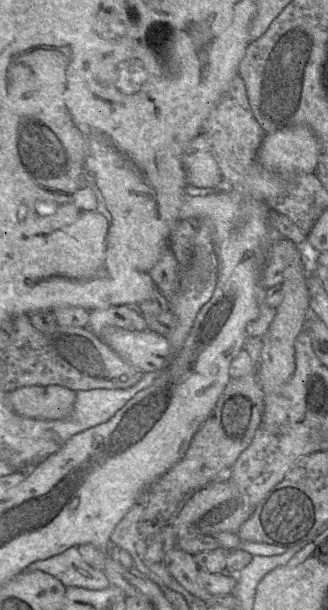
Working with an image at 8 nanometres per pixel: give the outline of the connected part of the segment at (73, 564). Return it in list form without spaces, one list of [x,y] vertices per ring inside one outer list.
[[[70,547],[61,554],[37,561],[27,569],[50,574],[60,580],[66,588],[73,586],[102,590],[111,585],[102,570],[92,568],[83,560],[77,547]]]

